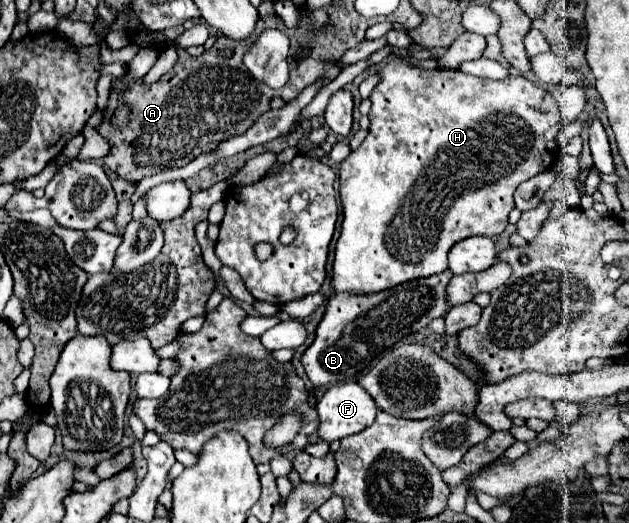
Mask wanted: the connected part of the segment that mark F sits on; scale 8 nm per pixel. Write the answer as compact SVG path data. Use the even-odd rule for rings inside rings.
M345 382L329 386L329 390L317 402L317 412L319 412L319 428L317 428L319 438L323 442L335 442L371 426L377 414L377 406L373 398L357 382Z

